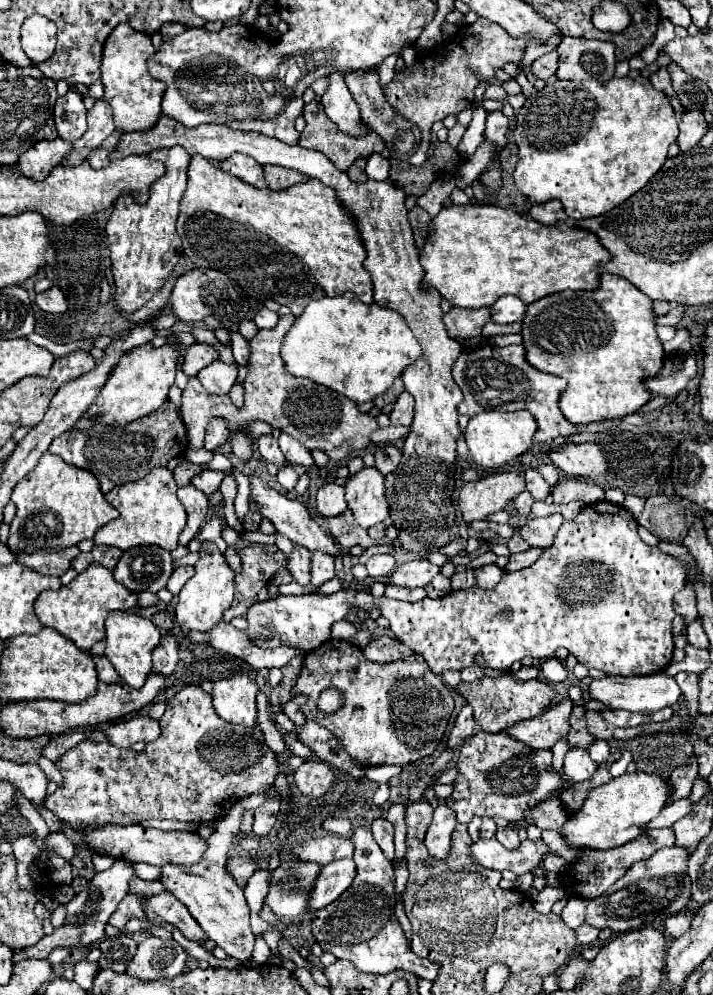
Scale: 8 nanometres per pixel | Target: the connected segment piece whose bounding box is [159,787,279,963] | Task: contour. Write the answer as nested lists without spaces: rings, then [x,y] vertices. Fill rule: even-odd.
[[[271,787],[265,793],[257,793],[247,799],[237,801],[231,807],[231,811],[215,823],[215,831],[207,839],[209,849],[207,849],[207,855],[203,855],[203,861],[199,861],[195,867],[163,867],[161,879],[159,879],[165,885],[165,889],[171,891],[189,909],[189,913],[195,917],[195,921],[201,925],[201,929],[207,933],[207,937],[213,939],[217,943],[217,947],[221,947],[229,957],[233,957],[241,963],[247,963],[251,959],[255,935],[249,927],[249,907],[243,897],[243,889],[235,883],[233,875],[225,869],[227,851],[239,833],[239,823],[241,823],[243,811],[257,809],[263,803],[263,799],[271,797],[271,795],[279,795],[275,791],[275,787]]]

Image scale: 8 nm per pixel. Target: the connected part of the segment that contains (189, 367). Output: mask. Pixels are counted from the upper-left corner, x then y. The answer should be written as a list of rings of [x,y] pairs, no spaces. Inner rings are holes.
[[[193,343],[185,349],[185,357],[183,357],[183,373],[187,377],[197,375],[203,367],[207,367],[209,363],[217,361],[217,351],[211,345],[201,345],[201,343]]]

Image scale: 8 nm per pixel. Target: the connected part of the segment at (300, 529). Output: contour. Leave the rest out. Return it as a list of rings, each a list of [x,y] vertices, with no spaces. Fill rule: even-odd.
[[[249,475],[249,481],[251,481],[251,495],[249,495],[249,501],[255,503],[257,507],[257,513],[265,519],[269,519],[277,531],[281,531],[283,535],[287,535],[291,539],[291,543],[299,543],[303,547],[307,547],[309,551],[313,549],[319,549],[319,551],[325,551],[325,553],[331,553],[331,555],[339,555],[343,553],[335,541],[331,537],[327,537],[327,533],[323,533],[319,529],[319,525],[313,521],[313,517],[309,515],[309,511],[305,509],[303,503],[299,503],[297,499],[289,499],[287,495],[271,489],[259,475]]]

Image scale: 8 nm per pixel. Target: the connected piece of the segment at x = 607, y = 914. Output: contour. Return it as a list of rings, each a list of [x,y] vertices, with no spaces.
[[[673,845],[655,851],[649,859],[643,859],[627,869],[627,873],[607,889],[599,899],[587,901],[585,921],[597,929],[609,927],[613,933],[627,933],[639,929],[645,923],[655,923],[665,915],[683,911],[691,901],[691,879],[687,875],[689,853],[685,847]]]

